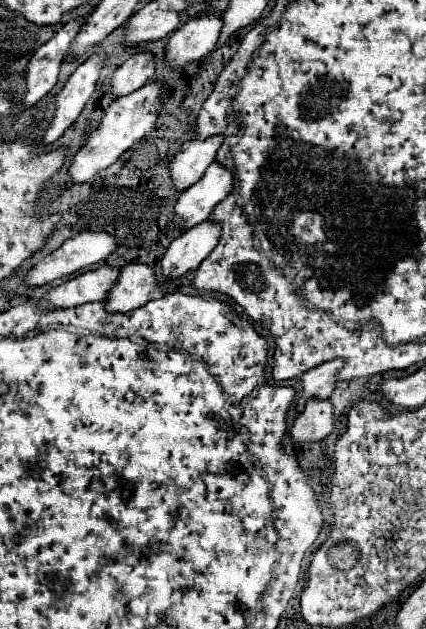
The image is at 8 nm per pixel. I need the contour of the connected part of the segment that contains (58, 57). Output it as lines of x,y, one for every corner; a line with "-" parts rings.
71,19
53,35
53,39
49,39
31,55
27,67
27,93
21,103
23,107
35,105
45,93
49,93
55,87
61,61
67,57
71,41
75,39
81,27
81,19

